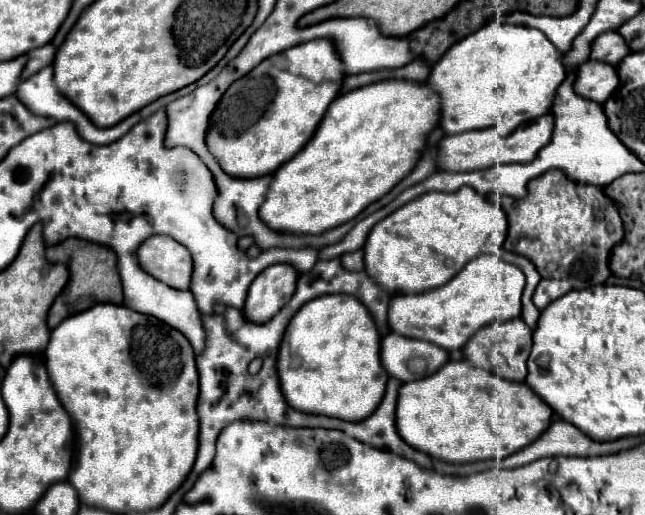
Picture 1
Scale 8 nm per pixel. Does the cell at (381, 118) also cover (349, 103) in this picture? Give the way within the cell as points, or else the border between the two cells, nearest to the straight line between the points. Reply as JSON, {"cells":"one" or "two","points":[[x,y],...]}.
{"cells":"one","points":[[365,112]]}

